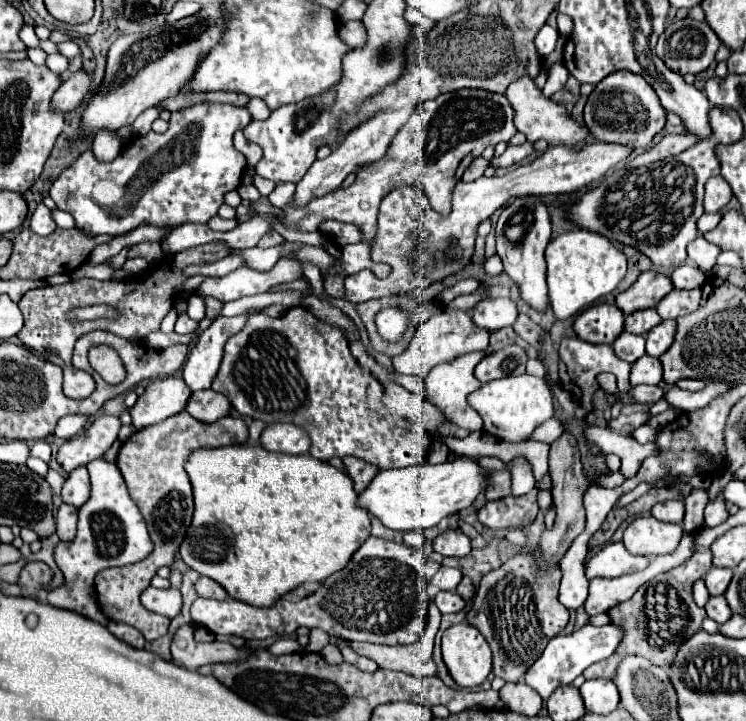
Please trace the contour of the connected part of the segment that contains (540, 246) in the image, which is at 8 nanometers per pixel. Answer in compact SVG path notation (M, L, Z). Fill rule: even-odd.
M521 196L507 204L497 220L497 254L503 260L503 270L519 284L521 298L535 310L545 310L549 304L547 284L545 284L545 246L551 238L551 218L549 208L537 196Z

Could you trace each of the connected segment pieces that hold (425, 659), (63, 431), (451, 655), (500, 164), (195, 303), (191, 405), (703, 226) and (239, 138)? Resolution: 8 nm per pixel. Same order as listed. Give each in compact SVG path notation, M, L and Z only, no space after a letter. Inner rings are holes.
M429 600L429 626L417 644L381 646L369 642L347 642L347 646L353 648L357 654L375 660L379 668L393 668L421 678L435 676L435 664L431 652L433 652L433 638L439 630L439 620L441 620L441 612L433 604L433 600Z
M69 414L69 416L63 416L63 418L59 420L59 424L57 424L55 434L57 434L59 438L69 440L69 438L77 436L77 434L85 428L87 422L89 422L89 416L85 416L85 414Z
M463 622L443 632L443 662L461 688L475 688L491 672L491 648L481 632Z
M525 142L521 146L511 146L501 154L501 156L495 156L491 160L491 166L497 170L497 168L509 168L513 164L519 164L523 158L527 158L529 154L533 152L533 144L531 142Z
M193 294L189 298L189 308L187 308L187 314L191 320L201 320L205 316L205 304L201 302L201 298L197 298L197 294Z
M209 388L209 390L193 392L185 410L199 422L215 422L231 412L231 404L223 394Z
M705 212L705 214L697 220L697 228L699 228L699 232L703 234L703 232L707 232L707 230L713 230L713 228L719 224L719 220L721 220L721 214L719 214L719 212L715 212L715 214Z
M241 130L235 134L235 148L247 158L247 166L255 166L255 164L261 160L261 156L263 156L261 148L259 148L257 144L249 142L249 140L243 136Z

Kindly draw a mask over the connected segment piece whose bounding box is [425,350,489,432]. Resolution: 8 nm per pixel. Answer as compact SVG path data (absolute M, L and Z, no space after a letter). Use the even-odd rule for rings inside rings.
M477 350L473 354L463 354L461 358L453 360L453 362L443 362L441 366L435 366L429 376L425 378L425 388L427 388L427 400L437 406L445 418L461 428L467 428L467 430L481 430L483 428L483 420L481 416L477 416L477 412L467 404L467 396L477 390L481 384L479 380L473 376L473 368L487 356L489 352L487 350Z

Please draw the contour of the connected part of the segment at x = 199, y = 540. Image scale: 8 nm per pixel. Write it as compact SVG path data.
M239 444L239 446L221 446L221 448L197 448L189 454L187 462L185 462L185 472L189 474L191 486L193 486L193 496L195 496L195 514L193 514L193 522L187 530L187 536L179 548L179 554L183 558L183 562L197 570L203 576L213 578L215 582L221 582L221 586L229 592L231 598L253 604L253 606L271 606L279 596L287 594L289 590L293 590L297 584L301 582L323 582L329 574L333 574L335 570L341 570L349 558L353 556L353 552L369 538L371 534L371 518L369 514L365 514L365 510L361 510L357 506L357 492L353 490L353 480L337 470L331 464L325 464L321 460L315 460L309 454L303 456L293 456L293 454L279 454L279 452L267 452L261 444Z

